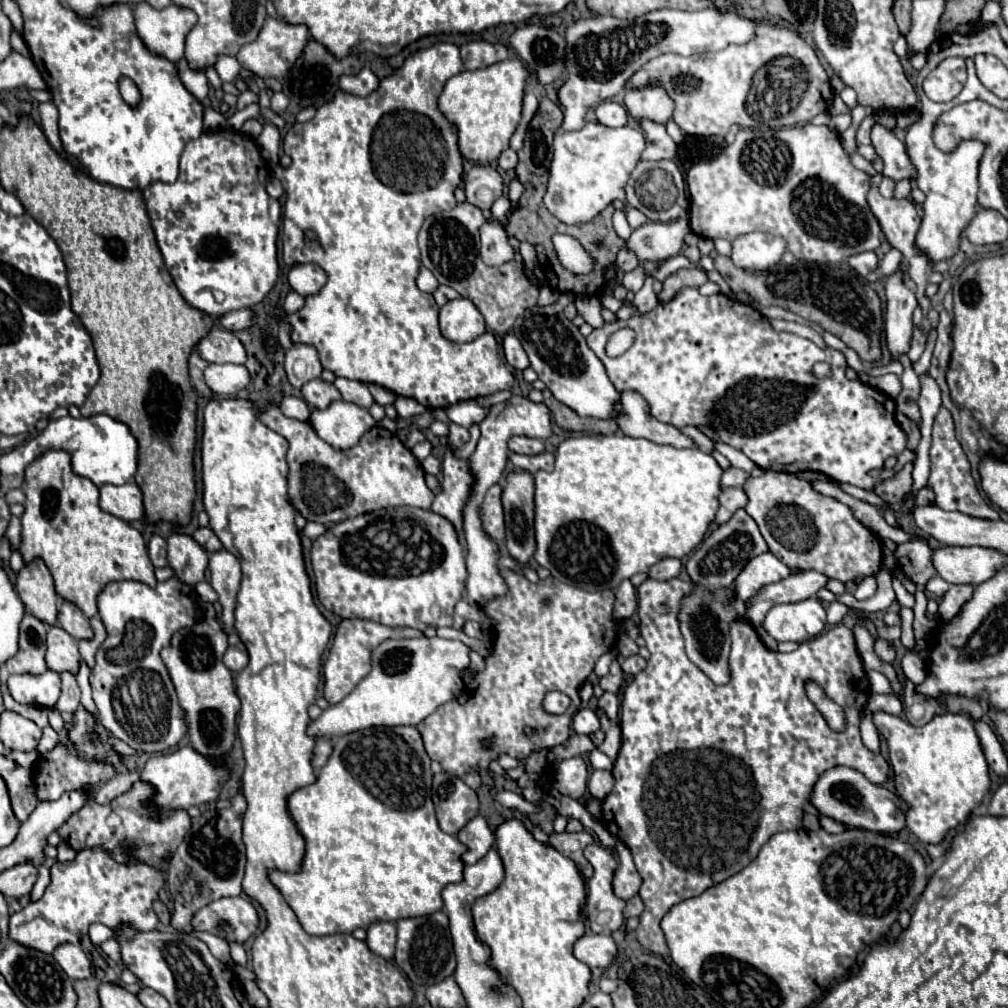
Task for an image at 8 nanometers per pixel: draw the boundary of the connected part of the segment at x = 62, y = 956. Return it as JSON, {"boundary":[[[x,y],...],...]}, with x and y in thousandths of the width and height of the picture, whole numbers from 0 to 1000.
{"boundary":[[[67,935],[60,937],[54,942],[54,950],[71,972],[81,972],[89,968],[91,956],[79,938],[67,937]]]}

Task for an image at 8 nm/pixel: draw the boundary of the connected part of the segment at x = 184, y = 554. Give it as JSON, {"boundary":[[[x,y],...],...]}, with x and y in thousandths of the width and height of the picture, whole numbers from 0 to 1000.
{"boundary":[[[173,530],[167,534],[167,562],[173,565],[173,573],[192,581],[202,575],[206,550],[188,532]]]}

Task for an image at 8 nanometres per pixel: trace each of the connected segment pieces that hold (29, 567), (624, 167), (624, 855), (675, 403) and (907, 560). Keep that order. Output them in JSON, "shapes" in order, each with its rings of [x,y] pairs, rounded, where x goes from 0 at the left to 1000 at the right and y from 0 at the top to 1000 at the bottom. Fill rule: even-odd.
{"shapes":[[[[42,556],[26,560],[16,573],[16,587],[28,609],[54,621],[58,615],[58,591],[52,571]]],[[[585,119],[573,131],[552,133],[546,181],[540,192],[542,206],[562,222],[575,222],[593,214],[607,198],[621,200],[619,187],[637,149],[639,133],[627,125],[601,127]]],[[[611,835],[611,847],[613,847],[613,853],[615,853],[615,859],[609,867],[609,887],[617,893],[623,893],[627,889],[633,887],[633,881],[637,877],[637,871],[627,855],[627,847],[623,843],[623,839],[619,835]]],[[[679,286],[671,296],[653,300],[653,304],[641,313],[631,310],[621,319],[611,317],[609,321],[599,321],[597,325],[587,327],[581,339],[597,357],[611,387],[635,389],[645,401],[645,411],[651,417],[671,425],[687,421],[704,437],[720,438],[736,446],[756,466],[784,470],[808,466],[823,476],[865,488],[867,480],[873,480],[877,472],[863,472],[863,466],[875,464],[879,454],[889,452],[889,462],[877,466],[879,472],[885,472],[899,458],[909,454],[909,450],[899,444],[899,431],[887,419],[887,397],[865,383],[857,383],[853,377],[843,379],[837,373],[839,355],[833,347],[815,347],[796,333],[770,329],[752,308],[718,292],[694,294],[690,286]],[[619,323],[631,329],[629,341],[617,353],[605,355],[599,347],[601,339]],[[810,359],[821,359],[825,363],[825,375],[813,377],[806,373],[806,363]]],[[[907,532],[907,536],[897,538],[889,546],[889,556],[895,562],[901,575],[907,579],[917,579],[925,569],[929,569],[925,562],[925,544],[917,534]]]]}

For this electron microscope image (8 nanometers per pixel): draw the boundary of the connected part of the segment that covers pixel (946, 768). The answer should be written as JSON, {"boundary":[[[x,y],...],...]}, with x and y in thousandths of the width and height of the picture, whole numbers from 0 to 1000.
{"boundary":[[[869,706],[867,720],[883,742],[889,786],[903,800],[899,808],[903,825],[917,837],[935,835],[940,823],[960,813],[982,784],[980,758],[964,714],[956,708],[935,708],[927,710],[919,720],[909,722],[893,710]]]}

